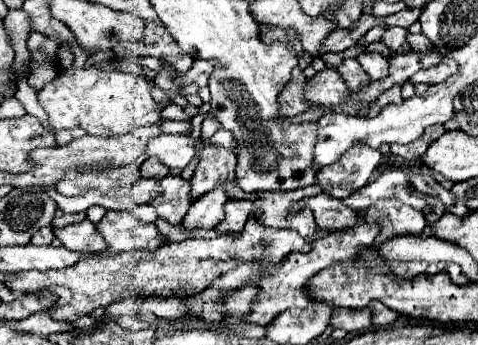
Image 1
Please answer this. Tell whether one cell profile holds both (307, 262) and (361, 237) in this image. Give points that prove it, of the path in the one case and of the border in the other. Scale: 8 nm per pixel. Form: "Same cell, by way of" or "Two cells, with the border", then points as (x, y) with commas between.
Same cell, by way of (334, 250)

